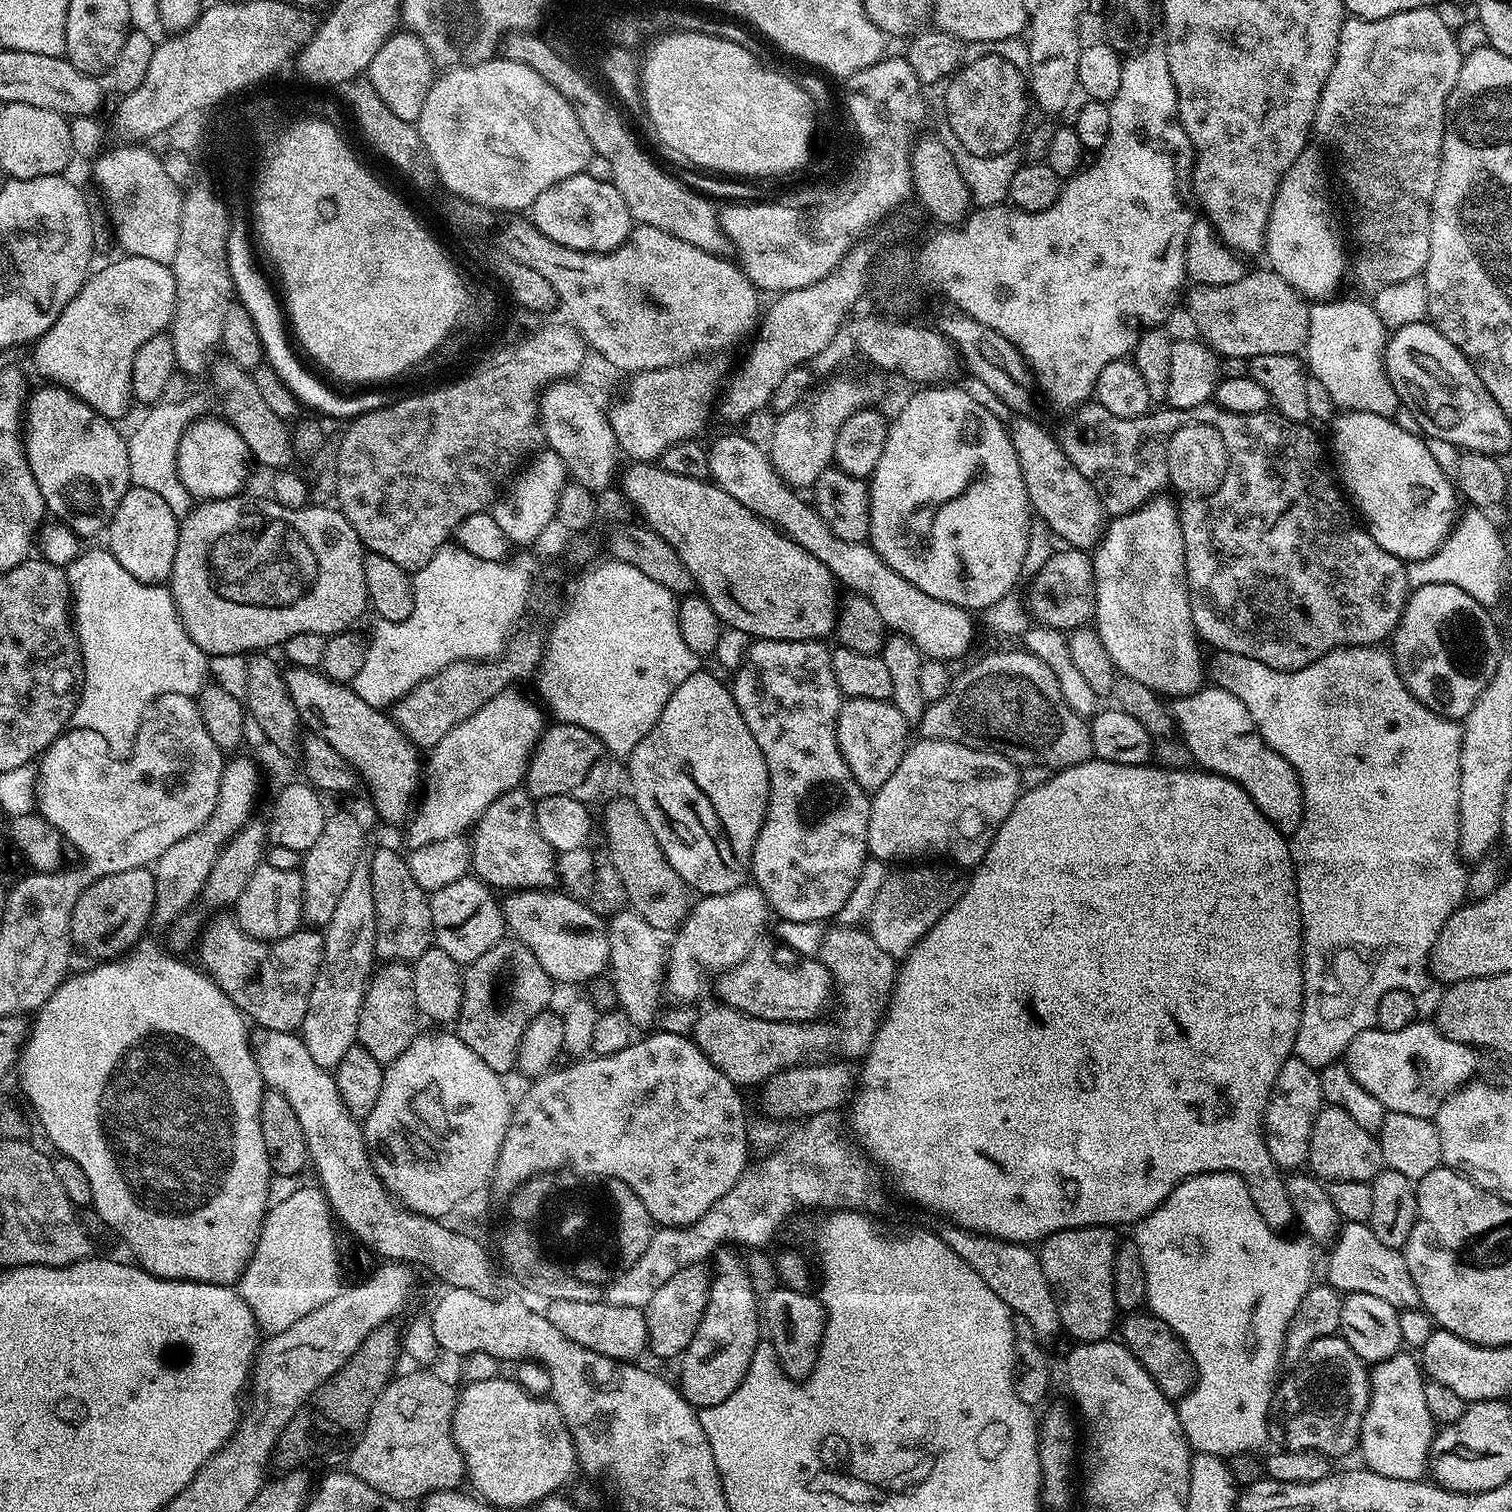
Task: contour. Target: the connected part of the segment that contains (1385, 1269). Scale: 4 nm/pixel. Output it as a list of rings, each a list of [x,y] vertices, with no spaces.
[[[1345,1223],[1330,1251],[1326,1280],[1337,1292],[1374,1294],[1374,1298],[1382,1298],[1382,1302],[1390,1302],[1390,1306],[1398,1310],[1421,1307],[1418,1286],[1414,1286],[1414,1278],[1410,1278],[1410,1270],[1406,1270],[1403,1251],[1378,1242],[1368,1224]]]

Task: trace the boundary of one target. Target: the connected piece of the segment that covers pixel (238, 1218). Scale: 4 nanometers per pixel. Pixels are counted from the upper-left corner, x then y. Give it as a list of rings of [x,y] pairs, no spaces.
[[[137,943],[127,958],[113,958],[107,962],[97,963],[95,965],[97,968],[92,968],[89,972],[80,972],[77,976],[75,974],[69,975],[57,986],[54,994],[50,994],[48,1001],[35,1013],[34,1019],[36,1021],[34,1019],[31,1021],[28,1038],[20,1054],[18,1061],[20,1088],[32,1099],[32,1108],[36,1111],[36,1116],[40,1119],[40,1124],[44,1127],[49,1142],[57,1148],[55,1151],[61,1156],[74,1158],[74,1162],[78,1162],[78,1166],[82,1166],[82,1170],[86,1170],[86,1178],[90,1178],[90,1190],[92,1191],[91,1207],[96,1208],[97,1214],[128,1243],[129,1250],[136,1255],[135,1263],[139,1267],[149,1272],[151,1276],[157,1276],[163,1280],[189,1280],[195,1284],[227,1284],[232,1286],[239,1281],[249,1258],[254,1254],[256,1243],[260,1237],[260,1228],[264,1224],[264,1217],[270,1207],[268,1179],[273,1179],[274,1173],[266,1154],[266,1142],[262,1142],[262,1126],[260,1125],[260,1103],[264,1097],[266,1085],[264,1079],[258,1074],[258,1066],[252,1057],[250,1034],[246,1028],[244,1030],[244,1024],[246,1025],[244,1013],[234,1006],[234,1002],[230,1002],[230,998],[226,998],[226,994],[222,994],[222,990],[217,988],[215,982],[199,967],[193,966],[191,968],[190,965],[183,964],[182,961],[175,960],[172,956],[167,956],[158,945],[144,943]]]

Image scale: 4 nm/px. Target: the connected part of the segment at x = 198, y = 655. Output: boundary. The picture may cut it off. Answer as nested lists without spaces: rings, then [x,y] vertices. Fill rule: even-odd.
[[[107,547],[92,548],[81,551],[80,555],[67,565],[68,586],[71,589],[70,596],[74,601],[74,631],[77,640],[80,642],[80,657],[84,659],[84,687],[76,701],[76,709],[72,715],[71,727],[80,728],[85,734],[92,732],[96,736],[104,739],[104,744],[109,753],[117,758],[127,758],[132,755],[132,745],[136,742],[136,731],[140,725],[144,712],[152,701],[158,699],[162,694],[182,694],[183,696],[195,697],[200,689],[204,687],[209,679],[208,666],[209,657],[196,645],[190,638],[190,634],[186,634],[186,630],[182,626],[180,616],[176,612],[176,604],[172,601],[171,591],[167,587],[156,585],[146,585],[134,578],[118,562],[118,559],[112,554]]]

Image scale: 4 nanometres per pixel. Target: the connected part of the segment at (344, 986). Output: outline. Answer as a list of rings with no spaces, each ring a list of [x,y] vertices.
[[[361,858],[350,874],[348,885],[338,894],[338,907],[330,917],[330,922],[323,925],[324,961],[318,970],[318,978],[314,982],[314,990],[310,990],[310,1002],[306,1006],[304,1021],[300,1023],[298,1032],[302,1037],[306,1050],[310,1050],[310,1058],[318,1062],[318,1066],[334,1070],[346,1058],[346,1050],[357,1043],[358,1014],[362,1010],[364,991],[377,963],[376,954],[376,915],[374,914],[374,886],[370,882],[368,860]]]

